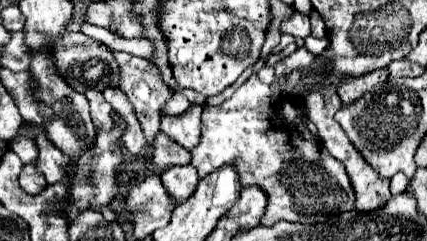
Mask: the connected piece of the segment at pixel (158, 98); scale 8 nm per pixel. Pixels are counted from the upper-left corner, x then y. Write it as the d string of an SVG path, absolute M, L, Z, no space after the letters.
M115 51L113 57L117 57L117 65L119 65L119 89L127 95L129 103L133 105L133 111L135 111L135 115L137 115L137 119L139 119L139 125L141 125L141 129L143 129L143 135L145 135L145 139L147 139L147 149L137 155L137 161L141 161L141 163L151 163L149 147L153 145L153 141L155 141L155 137L157 137L157 131L159 131L159 121L161 121L159 109L165 105L167 99L173 97L173 93L171 93L171 89L167 89L167 85L163 83L159 71L157 71L147 59L141 59L141 57L123 53L123 51Z

